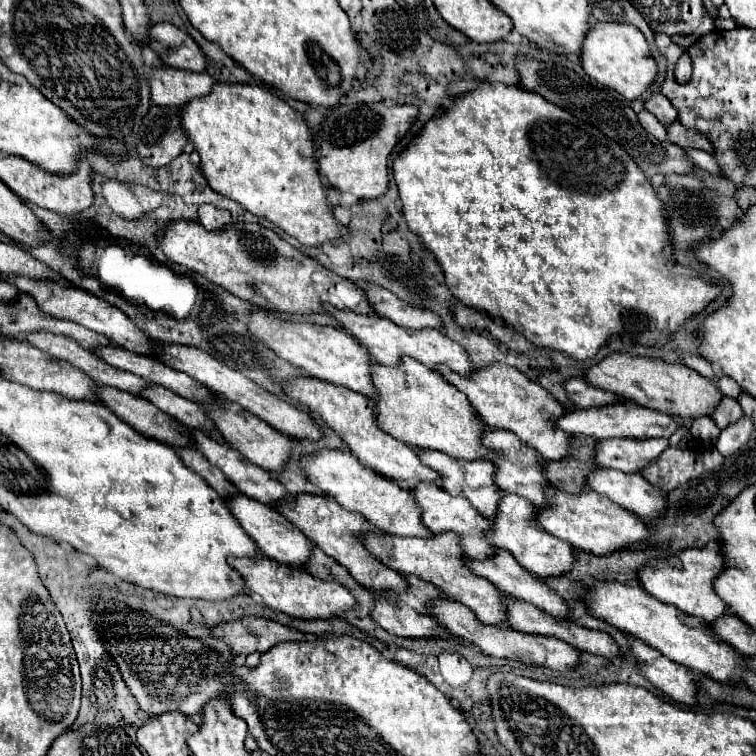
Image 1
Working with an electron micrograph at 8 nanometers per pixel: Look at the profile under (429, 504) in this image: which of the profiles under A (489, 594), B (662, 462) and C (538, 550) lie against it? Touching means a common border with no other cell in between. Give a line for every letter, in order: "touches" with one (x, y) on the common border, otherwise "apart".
A: touches (460, 540)
B: apart
C: touches (487, 537)

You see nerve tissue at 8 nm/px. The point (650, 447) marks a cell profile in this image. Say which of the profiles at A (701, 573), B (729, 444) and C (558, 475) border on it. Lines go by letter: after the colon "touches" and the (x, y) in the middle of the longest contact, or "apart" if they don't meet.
A: apart
B: apart
C: touches (596, 454)

